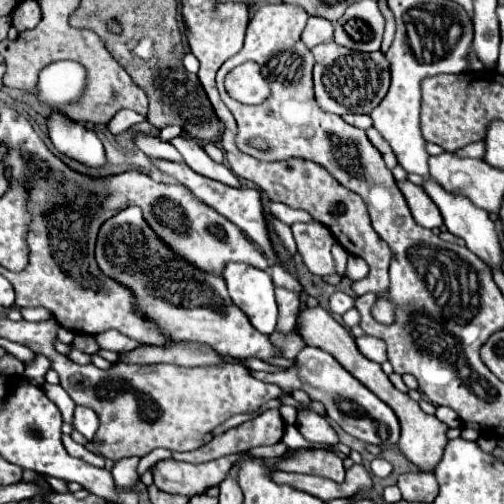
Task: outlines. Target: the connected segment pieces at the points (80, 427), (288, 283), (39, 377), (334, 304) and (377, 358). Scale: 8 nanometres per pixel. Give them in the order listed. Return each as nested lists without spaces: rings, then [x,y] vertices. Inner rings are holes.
[[[77,405],[75,413],[73,413],[73,427],[79,433],[83,433],[87,437],[87,441],[93,441],[97,429],[99,429],[99,417],[93,413],[93,409]]]
[[[271,265],[271,279],[277,287],[283,287],[283,289],[289,289],[289,291],[295,291],[295,293],[301,291],[299,281],[289,271],[281,269],[281,265]]]
[[[37,355],[33,363],[29,363],[25,367],[25,373],[23,377],[29,377],[29,381],[37,381],[37,385],[43,385],[45,383],[45,357],[43,355]]]
[[[337,291],[337,293],[333,293],[333,295],[329,297],[329,307],[331,307],[333,313],[343,315],[343,313],[349,311],[353,305],[355,305],[355,297],[351,297],[351,295],[347,295],[347,293]]]
[[[365,335],[365,337],[356,338],[355,342],[359,351],[361,351],[367,359],[371,359],[371,361],[375,361],[375,363],[385,363],[385,361],[387,361],[385,343],[383,343],[381,339],[375,339],[375,337]]]

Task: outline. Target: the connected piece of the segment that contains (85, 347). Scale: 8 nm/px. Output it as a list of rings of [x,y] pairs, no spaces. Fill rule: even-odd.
[[[80,333],[75,334],[73,345],[77,349],[85,353],[89,353],[89,355],[97,353],[97,349],[99,349],[99,347],[97,347],[96,341],[93,339],[92,336]]]

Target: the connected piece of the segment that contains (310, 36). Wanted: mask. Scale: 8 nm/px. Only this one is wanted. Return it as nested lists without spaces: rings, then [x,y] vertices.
[[[309,17],[307,19],[307,25],[301,33],[301,39],[303,43],[311,49],[319,43],[325,43],[325,41],[331,41],[333,39],[333,23],[325,17]]]

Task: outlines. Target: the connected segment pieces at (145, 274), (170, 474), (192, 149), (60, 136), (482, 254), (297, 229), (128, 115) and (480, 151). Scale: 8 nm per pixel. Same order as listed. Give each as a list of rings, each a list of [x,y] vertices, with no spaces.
[[[127,207],[101,225],[95,257],[101,271],[133,289],[143,315],[153,319],[171,339],[209,343],[221,355],[233,359],[257,357],[265,361],[281,357],[281,351],[271,343],[271,339],[257,331],[247,315],[231,301],[223,277],[201,273],[199,269],[185,265],[185,261],[177,261],[177,257],[173,257],[157,237],[153,237],[153,231],[145,225],[141,209]]]
[[[229,455],[229,457],[221,457],[201,465],[163,459],[151,467],[151,473],[153,473],[155,485],[161,491],[193,497],[203,493],[211,485],[219,485],[225,479],[229,467],[237,461],[237,457],[239,455]]]
[[[181,135],[181,137],[175,137],[171,139],[171,143],[177,147],[177,151],[183,155],[185,163],[199,175],[205,175],[209,179],[217,179],[229,187],[241,187],[239,183],[239,177],[229,169],[225,167],[223,163],[215,163],[205,151],[203,147],[197,143],[197,139],[193,137],[187,137],[187,135]]]
[[[53,113],[49,117],[49,139],[57,151],[85,167],[99,169],[107,165],[103,143],[95,131],[73,123],[63,113]]]
[[[427,179],[423,183],[423,189],[427,191],[427,195],[435,201],[435,205],[439,207],[441,215],[443,215],[443,221],[445,221],[445,227],[453,233],[453,235],[459,235],[465,239],[467,243],[467,249],[473,251],[489,269],[501,269],[503,267],[503,249],[501,249],[501,243],[499,243],[499,237],[497,237],[497,231],[495,231],[495,225],[493,221],[489,219],[489,213],[477,209],[475,205],[471,205],[467,199],[463,197],[453,197],[451,193],[445,193],[445,189],[441,189],[441,185],[437,185],[437,181],[433,179]]]
[[[295,223],[291,229],[299,247],[298,252],[309,271],[321,277],[335,275],[337,267],[331,255],[331,245],[335,243],[335,237],[331,235],[331,231],[321,223]]]
[[[119,111],[109,123],[107,123],[107,129],[113,133],[113,135],[117,135],[117,133],[121,133],[121,131],[125,131],[125,129],[129,129],[131,125],[135,125],[135,123],[141,123],[141,121],[145,121],[145,117],[141,117],[141,115],[137,115],[137,113],[133,113],[133,111]]]
[[[475,141],[465,145],[463,149],[455,151],[457,157],[475,157],[475,159],[483,159],[485,157],[485,141]]]

